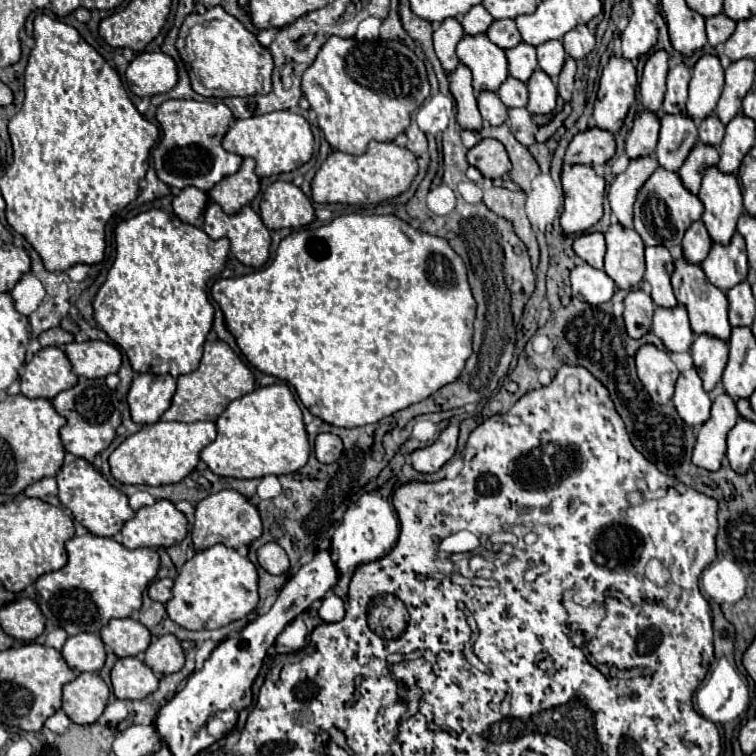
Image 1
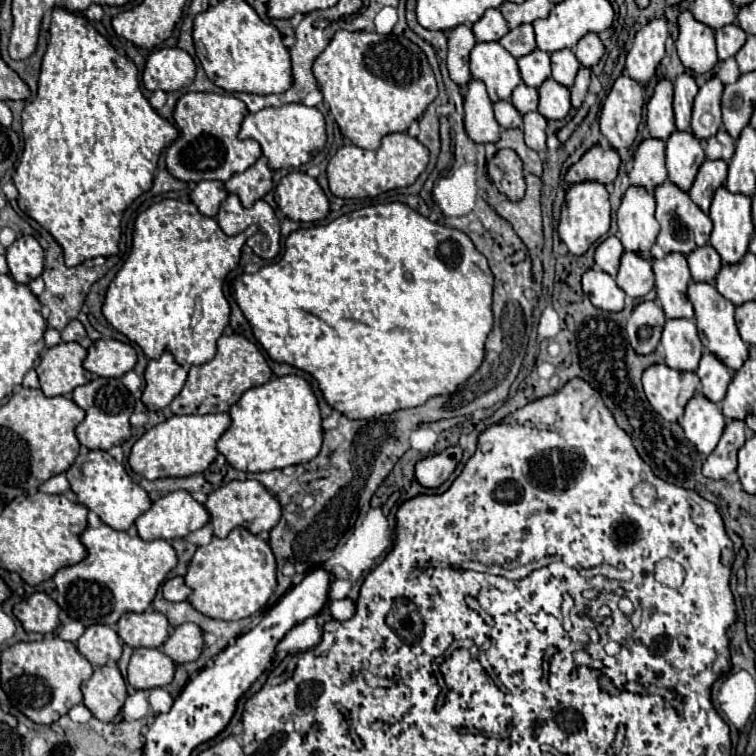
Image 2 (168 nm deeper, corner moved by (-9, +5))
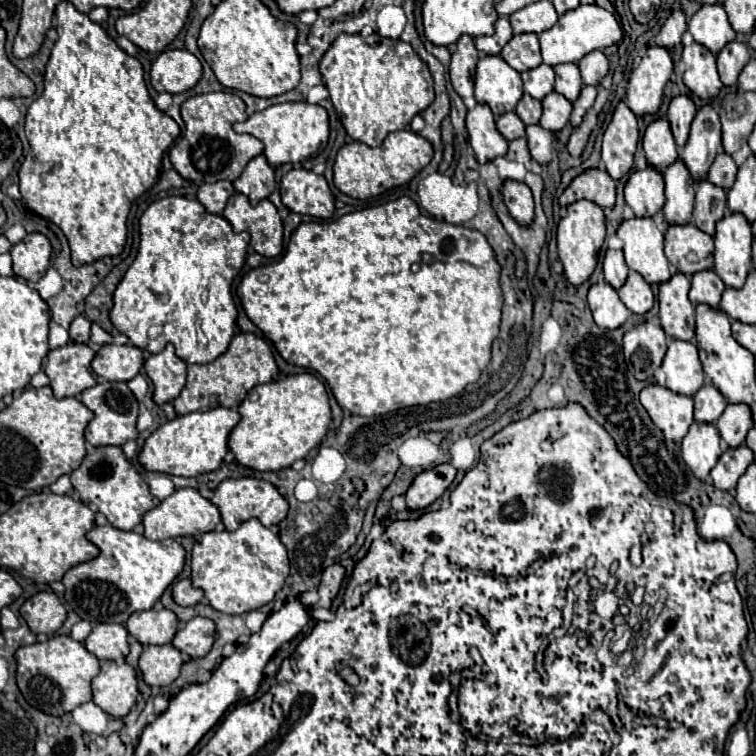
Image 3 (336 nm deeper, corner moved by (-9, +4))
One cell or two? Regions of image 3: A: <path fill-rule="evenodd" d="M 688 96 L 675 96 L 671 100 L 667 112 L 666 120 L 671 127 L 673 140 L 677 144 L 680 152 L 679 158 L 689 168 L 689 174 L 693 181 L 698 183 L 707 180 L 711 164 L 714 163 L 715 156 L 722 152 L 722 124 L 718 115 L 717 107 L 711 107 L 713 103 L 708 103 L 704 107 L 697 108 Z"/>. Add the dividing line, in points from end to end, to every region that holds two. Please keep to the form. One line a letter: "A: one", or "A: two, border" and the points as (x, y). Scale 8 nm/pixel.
A: two, border (698, 109), (690, 123), (686, 142), (679, 151)

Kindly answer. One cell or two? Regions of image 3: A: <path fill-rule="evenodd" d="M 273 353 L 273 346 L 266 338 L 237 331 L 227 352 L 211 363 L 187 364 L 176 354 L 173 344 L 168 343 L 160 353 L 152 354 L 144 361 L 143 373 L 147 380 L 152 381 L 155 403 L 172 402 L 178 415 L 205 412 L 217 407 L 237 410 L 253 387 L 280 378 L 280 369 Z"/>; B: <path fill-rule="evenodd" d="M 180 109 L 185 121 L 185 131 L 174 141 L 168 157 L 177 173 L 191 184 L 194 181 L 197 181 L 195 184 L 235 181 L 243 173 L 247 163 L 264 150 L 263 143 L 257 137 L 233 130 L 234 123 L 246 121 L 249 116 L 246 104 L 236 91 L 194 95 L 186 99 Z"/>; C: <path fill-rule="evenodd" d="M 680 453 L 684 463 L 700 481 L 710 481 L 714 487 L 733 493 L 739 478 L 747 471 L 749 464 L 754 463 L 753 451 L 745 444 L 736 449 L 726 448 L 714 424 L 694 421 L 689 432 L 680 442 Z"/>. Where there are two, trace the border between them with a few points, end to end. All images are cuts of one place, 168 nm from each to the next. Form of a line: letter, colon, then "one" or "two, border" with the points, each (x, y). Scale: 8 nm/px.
A: two, border (188, 364), (185, 369), (185, 384), (172, 402)
B: one
C: two, border (723, 446), (723, 451), (710, 471), (709, 480)

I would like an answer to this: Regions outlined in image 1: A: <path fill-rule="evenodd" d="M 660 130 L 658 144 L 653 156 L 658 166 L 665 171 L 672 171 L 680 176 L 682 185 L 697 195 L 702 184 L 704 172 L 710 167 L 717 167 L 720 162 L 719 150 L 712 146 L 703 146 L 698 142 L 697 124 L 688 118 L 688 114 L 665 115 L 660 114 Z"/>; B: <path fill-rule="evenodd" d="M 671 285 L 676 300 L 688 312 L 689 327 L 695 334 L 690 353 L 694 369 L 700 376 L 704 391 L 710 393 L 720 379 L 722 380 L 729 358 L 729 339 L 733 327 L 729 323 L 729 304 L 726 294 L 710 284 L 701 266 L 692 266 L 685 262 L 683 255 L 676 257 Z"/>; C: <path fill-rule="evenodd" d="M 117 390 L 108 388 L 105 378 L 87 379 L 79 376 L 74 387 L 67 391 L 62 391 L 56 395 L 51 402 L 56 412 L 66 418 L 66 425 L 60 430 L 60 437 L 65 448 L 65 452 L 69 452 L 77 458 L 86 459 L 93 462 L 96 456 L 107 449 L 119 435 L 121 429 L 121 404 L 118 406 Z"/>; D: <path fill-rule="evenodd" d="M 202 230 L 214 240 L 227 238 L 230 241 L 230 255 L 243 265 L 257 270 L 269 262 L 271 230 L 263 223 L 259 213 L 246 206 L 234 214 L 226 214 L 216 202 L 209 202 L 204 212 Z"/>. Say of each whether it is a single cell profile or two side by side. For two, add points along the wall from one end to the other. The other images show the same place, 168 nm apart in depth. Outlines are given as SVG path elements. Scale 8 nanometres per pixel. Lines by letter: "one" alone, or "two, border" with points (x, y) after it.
A: two, border (697, 141), (683, 161), (677, 174)
B: two, border (695, 336), (697, 334), (707, 334), (710, 337), (728, 342)
C: one
D: one

